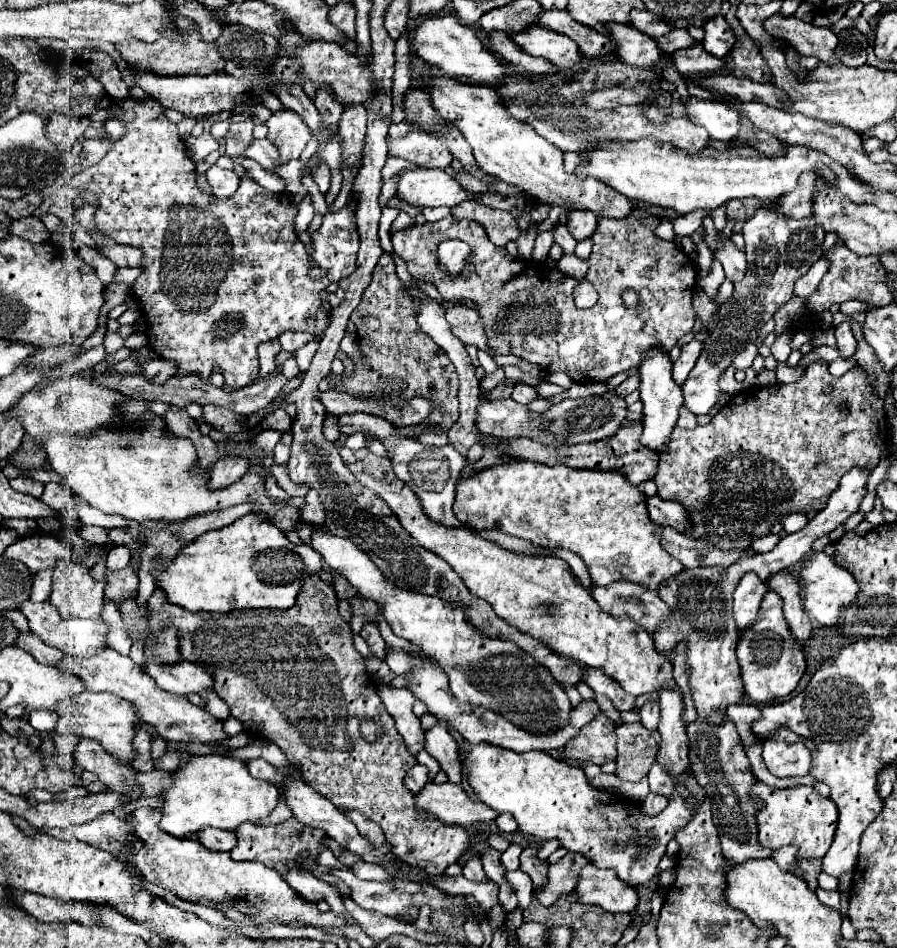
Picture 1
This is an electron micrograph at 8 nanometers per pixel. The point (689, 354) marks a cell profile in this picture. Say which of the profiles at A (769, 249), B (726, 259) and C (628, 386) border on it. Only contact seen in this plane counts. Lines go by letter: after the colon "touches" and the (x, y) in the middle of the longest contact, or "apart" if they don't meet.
A: touches (694, 365)
B: apart
C: apart

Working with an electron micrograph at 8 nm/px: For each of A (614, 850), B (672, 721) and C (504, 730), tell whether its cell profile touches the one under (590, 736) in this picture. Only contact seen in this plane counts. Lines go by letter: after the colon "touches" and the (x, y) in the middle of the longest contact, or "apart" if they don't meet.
A: touches (571, 762)
B: apart
C: touches (581, 728)

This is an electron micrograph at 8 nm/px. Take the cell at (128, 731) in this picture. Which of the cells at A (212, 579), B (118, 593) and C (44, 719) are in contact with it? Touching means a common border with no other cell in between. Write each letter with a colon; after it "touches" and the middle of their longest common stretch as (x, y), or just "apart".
A: apart
B: apart
C: touches (57, 721)

